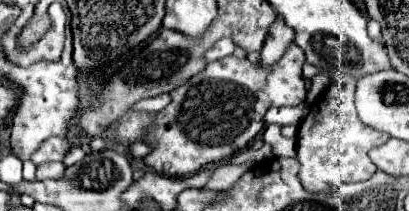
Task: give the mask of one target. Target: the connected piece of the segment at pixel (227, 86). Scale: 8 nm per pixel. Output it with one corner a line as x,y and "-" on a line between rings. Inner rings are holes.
292,42
286,48
286,54
270,68
266,68
260,60
252,62
248,60
248,56
238,58
234,54
210,62
204,72
190,78
184,86
172,90
170,104
156,112
156,120
144,136
144,144
150,146
150,154
144,156
144,164
164,176
186,178
190,174
196,174
206,164
228,160
230,156
246,148
248,142
264,128
264,114
270,106
298,106
306,100
306,82
302,76
304,62
304,50
296,42

